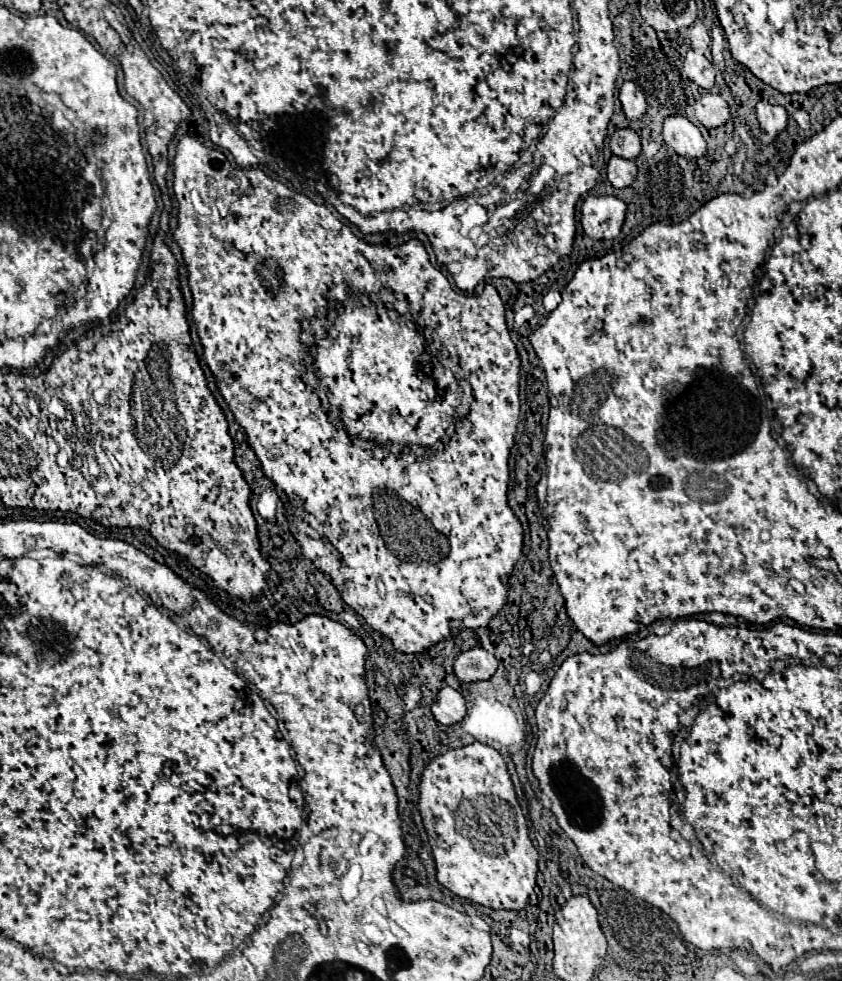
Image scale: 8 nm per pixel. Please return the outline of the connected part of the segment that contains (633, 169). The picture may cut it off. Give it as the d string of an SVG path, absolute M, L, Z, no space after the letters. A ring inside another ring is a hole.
M611 157L609 165L607 165L607 179L615 189L623 189L629 187L637 177L637 165L635 161L627 161L621 157Z

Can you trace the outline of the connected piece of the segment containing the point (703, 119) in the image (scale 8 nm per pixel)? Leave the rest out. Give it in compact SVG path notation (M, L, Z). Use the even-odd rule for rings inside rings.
M705 93L695 103L695 115L697 115L697 121L707 129L723 127L729 119L729 107L727 107L727 101L721 95Z

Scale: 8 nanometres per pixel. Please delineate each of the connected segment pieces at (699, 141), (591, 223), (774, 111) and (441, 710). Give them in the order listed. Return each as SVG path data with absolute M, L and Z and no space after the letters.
M671 115L663 123L663 139L677 155L697 159L703 157L707 151L707 143L699 129L681 115Z
M611 195L587 197L581 205L581 225L587 237L615 239L623 227L627 205Z
M757 103L755 115L757 115L759 127L761 127L759 139L761 139L763 145L775 143L779 133L783 133L787 129L789 113L785 111L785 107L775 107L771 103Z
M443 687L431 705L431 713L439 723L451 725L461 721L467 711L465 711L465 701L461 693L455 691L453 687Z

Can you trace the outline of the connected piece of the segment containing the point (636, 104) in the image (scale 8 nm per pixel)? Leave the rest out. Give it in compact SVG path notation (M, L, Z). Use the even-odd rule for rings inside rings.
M625 81L623 87L619 89L619 101L623 107L623 113L627 119L639 119L645 111L647 111L647 101L643 91L637 87L637 91L633 91L633 83Z

